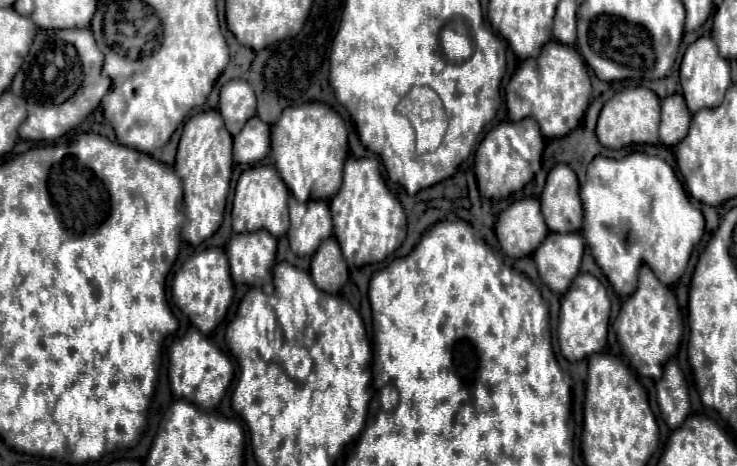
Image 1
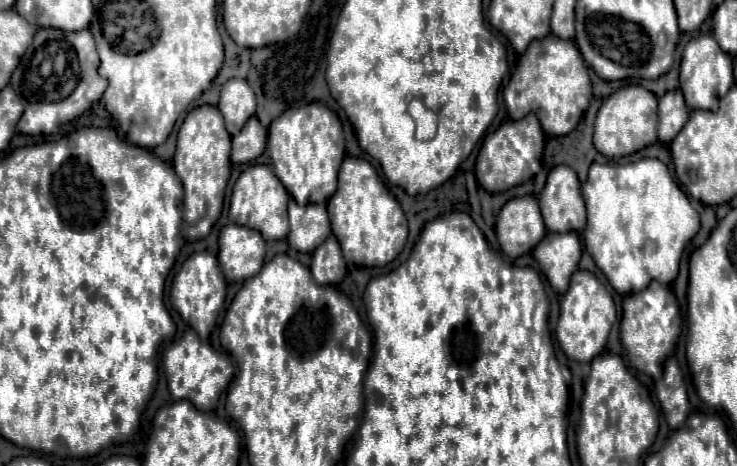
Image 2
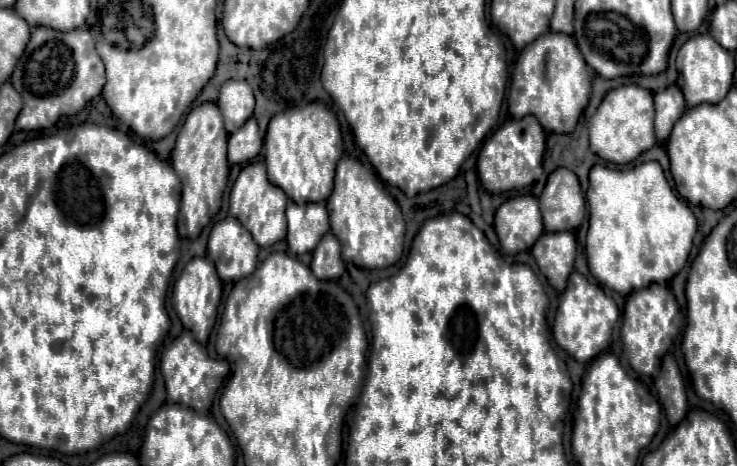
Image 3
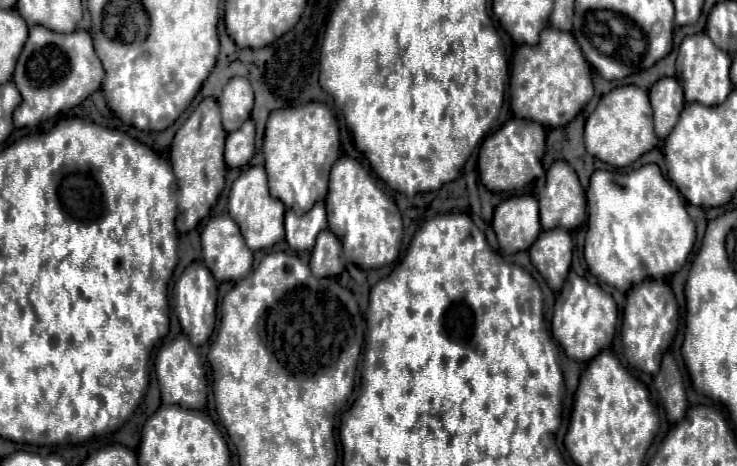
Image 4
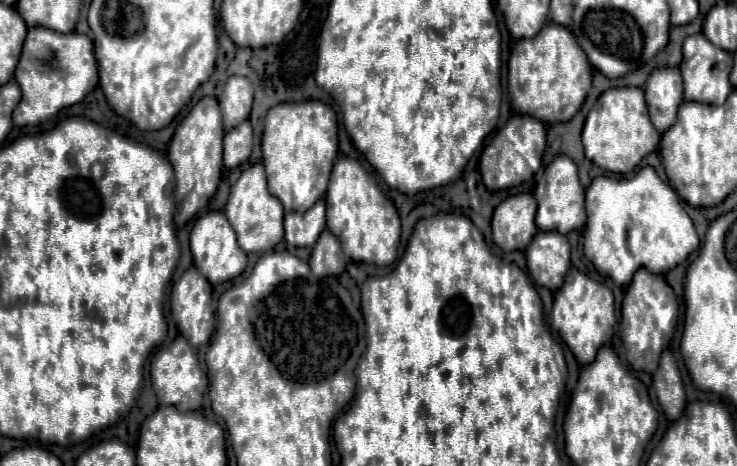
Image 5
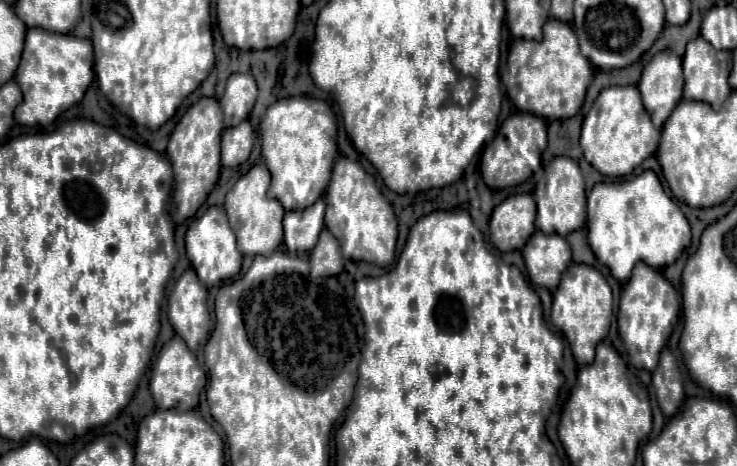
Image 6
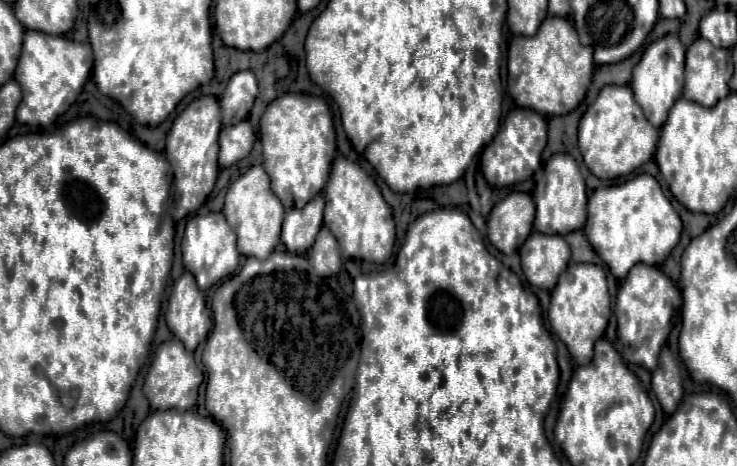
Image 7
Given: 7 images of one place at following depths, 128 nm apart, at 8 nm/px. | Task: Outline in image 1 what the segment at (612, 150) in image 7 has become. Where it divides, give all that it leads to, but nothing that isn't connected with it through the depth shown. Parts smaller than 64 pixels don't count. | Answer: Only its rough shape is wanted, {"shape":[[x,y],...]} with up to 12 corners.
{"shape":[[636,86],[604,104],[602,146],[658,144],[658,96]]}

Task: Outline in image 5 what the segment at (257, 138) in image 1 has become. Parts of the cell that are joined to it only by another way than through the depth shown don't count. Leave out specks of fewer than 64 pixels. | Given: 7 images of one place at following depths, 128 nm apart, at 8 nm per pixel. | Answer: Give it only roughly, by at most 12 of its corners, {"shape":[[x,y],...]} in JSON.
{"shape":[[244,120],[224,136],[224,166],[236,168],[252,152]]}

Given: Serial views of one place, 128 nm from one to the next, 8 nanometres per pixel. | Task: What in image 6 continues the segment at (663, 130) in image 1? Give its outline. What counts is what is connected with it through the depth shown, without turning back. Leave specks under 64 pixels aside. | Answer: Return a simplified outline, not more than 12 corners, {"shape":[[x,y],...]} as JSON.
{"shape":[[658,52],[638,90],[656,128],[682,98],[682,58]]}

